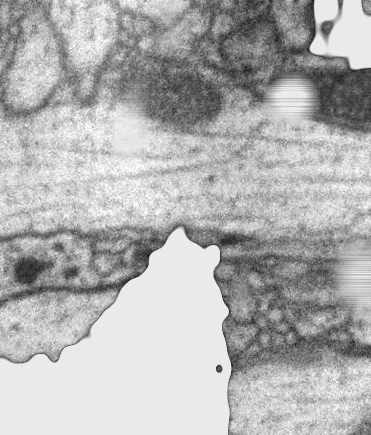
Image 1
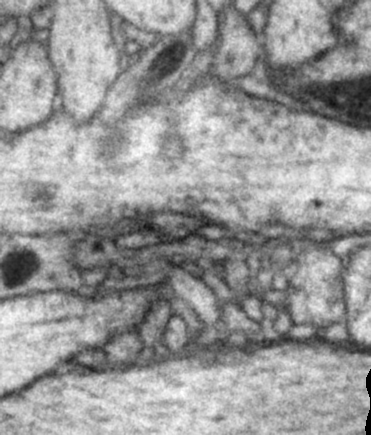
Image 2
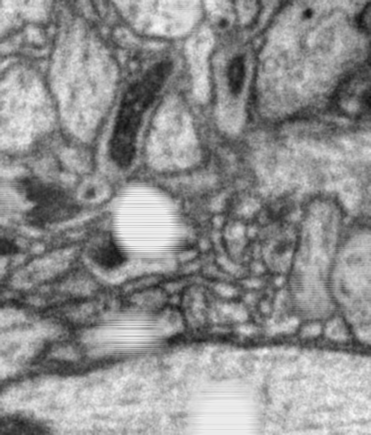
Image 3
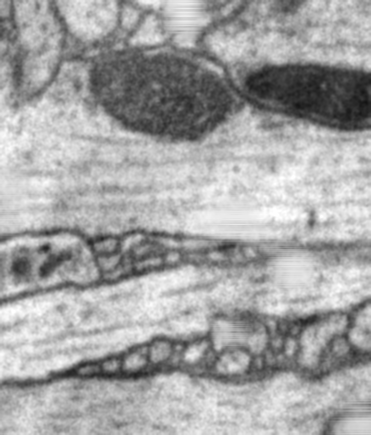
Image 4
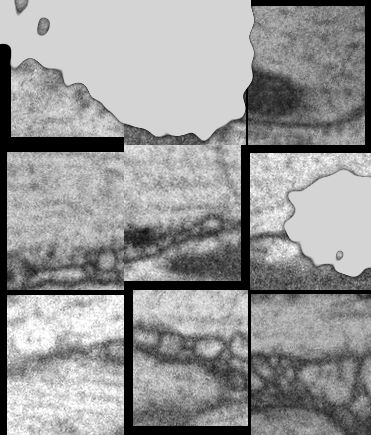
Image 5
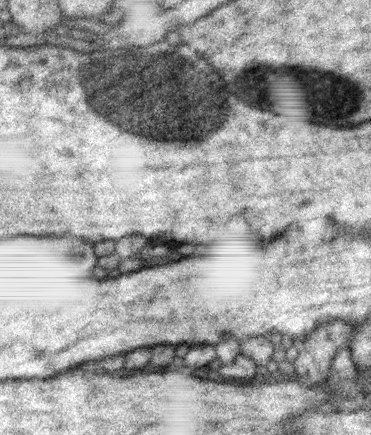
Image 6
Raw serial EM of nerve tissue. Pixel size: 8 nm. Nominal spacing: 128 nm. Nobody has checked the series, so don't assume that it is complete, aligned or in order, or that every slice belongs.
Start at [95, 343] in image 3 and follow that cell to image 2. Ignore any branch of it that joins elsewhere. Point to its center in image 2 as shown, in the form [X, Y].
[122, 350]

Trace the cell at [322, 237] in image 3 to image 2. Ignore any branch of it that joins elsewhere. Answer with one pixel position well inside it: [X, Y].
[316, 296]

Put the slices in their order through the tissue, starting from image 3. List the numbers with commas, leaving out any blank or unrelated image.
3, 2, 1, 4, 6, 5

